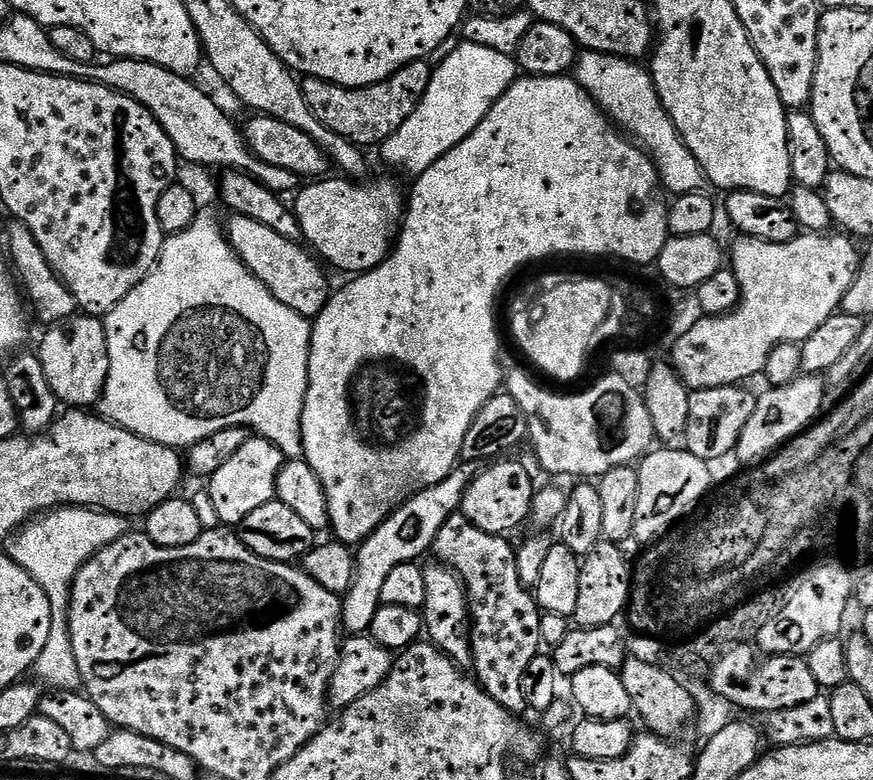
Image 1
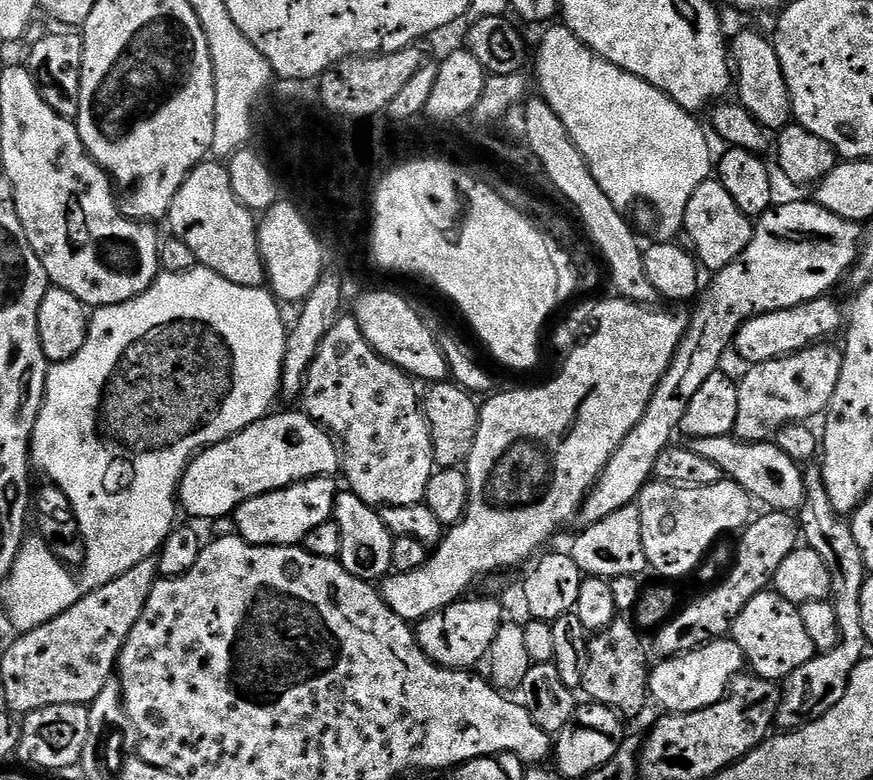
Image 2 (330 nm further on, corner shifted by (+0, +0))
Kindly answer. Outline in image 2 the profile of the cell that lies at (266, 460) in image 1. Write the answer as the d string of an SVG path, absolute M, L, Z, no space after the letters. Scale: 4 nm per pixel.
M315 476L292 484L289 488L279 488L242 502L234 513L239 536L251 544L303 545L310 530L315 530L322 526L322 522L333 519L332 511L338 491L336 482L331 476Z

